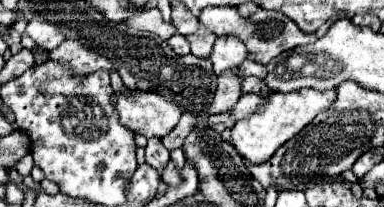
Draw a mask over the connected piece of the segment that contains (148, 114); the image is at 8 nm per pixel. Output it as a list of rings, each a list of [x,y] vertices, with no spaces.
[[[138,92],[134,96],[116,96],[120,122],[146,138],[164,138],[178,124],[182,110],[156,92]]]

